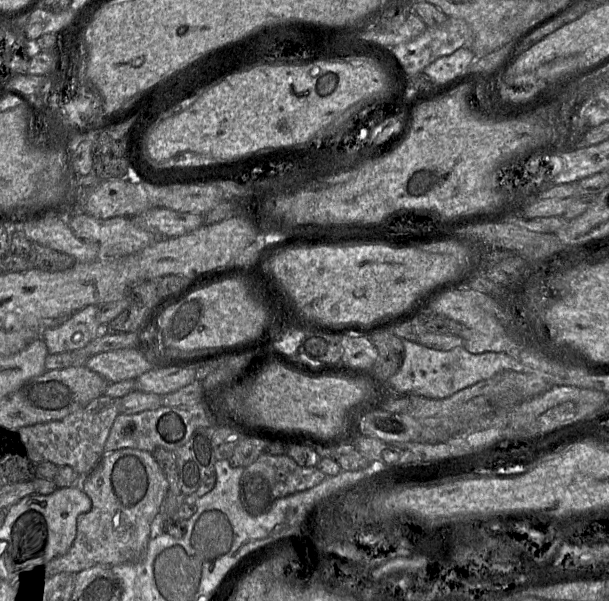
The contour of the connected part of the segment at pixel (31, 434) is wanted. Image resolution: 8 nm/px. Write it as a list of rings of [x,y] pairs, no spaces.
[[[102,395],[61,420],[18,429],[16,432],[27,457],[33,463],[50,462],[57,467],[71,467],[82,477],[88,475],[104,455],[105,442],[116,417],[120,414],[120,399]]]

